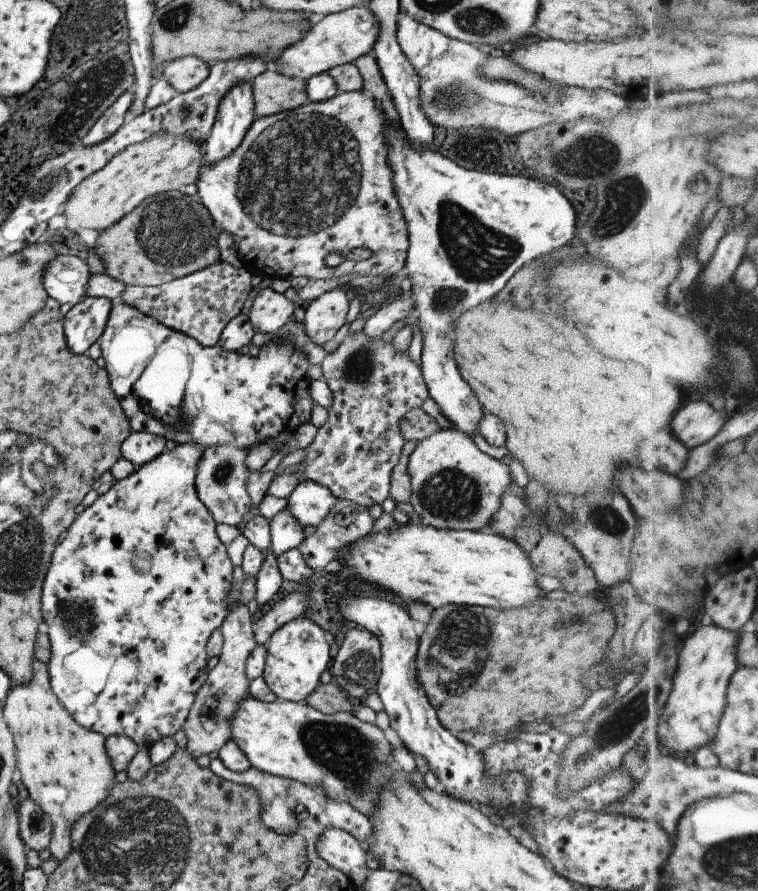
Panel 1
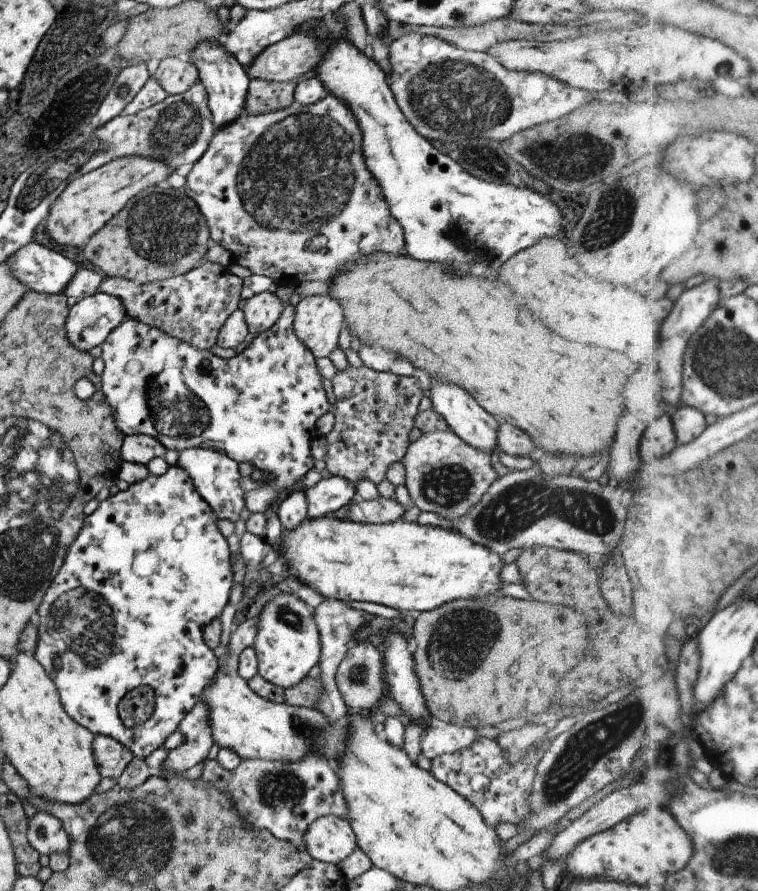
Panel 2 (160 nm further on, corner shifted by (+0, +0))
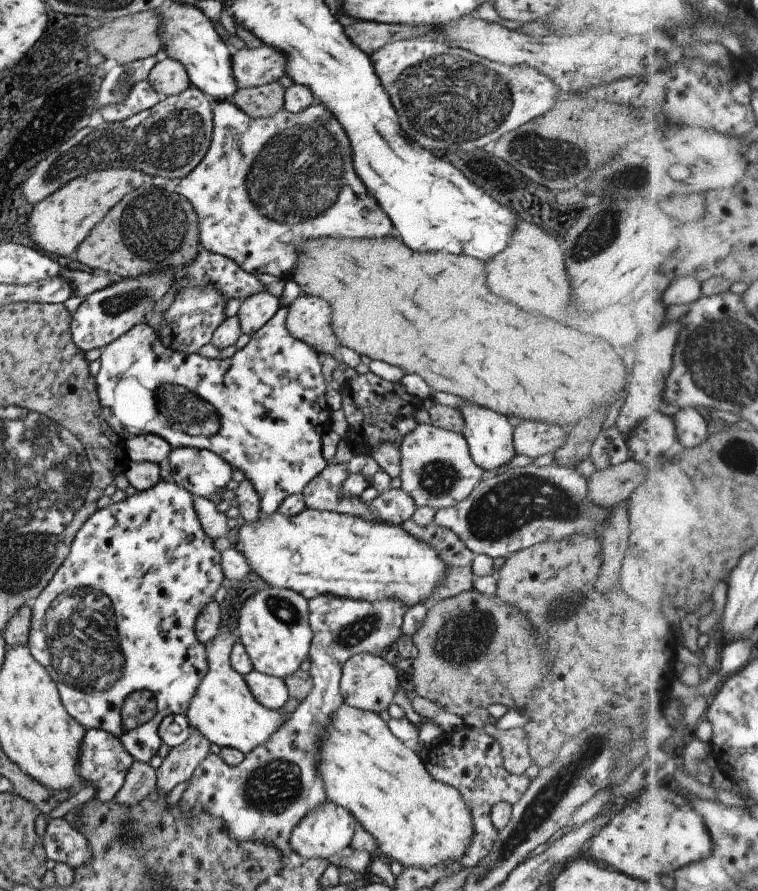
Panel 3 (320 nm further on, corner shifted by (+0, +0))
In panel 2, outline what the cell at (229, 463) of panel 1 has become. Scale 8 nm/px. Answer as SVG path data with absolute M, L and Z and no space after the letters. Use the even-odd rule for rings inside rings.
M195 447L177 451L176 464L187 473L189 480L199 496L209 505L217 519L227 519L234 523L239 518L239 512L243 510L244 491L239 486L239 470L237 463L226 454L205 447Z

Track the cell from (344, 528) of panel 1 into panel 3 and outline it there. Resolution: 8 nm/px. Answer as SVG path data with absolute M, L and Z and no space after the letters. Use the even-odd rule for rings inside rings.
M401 488L379 493L368 505L383 522L390 525L400 525L417 508L416 502Z

